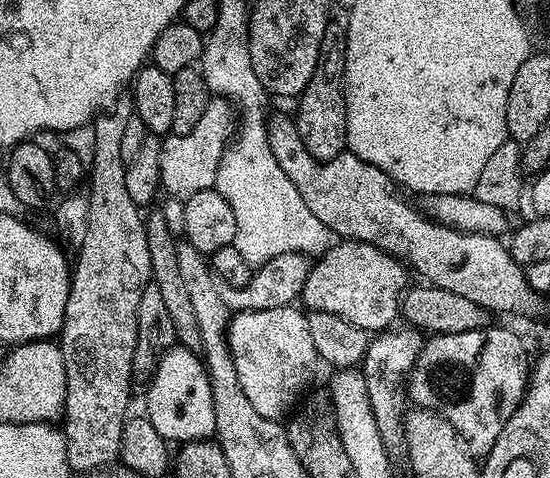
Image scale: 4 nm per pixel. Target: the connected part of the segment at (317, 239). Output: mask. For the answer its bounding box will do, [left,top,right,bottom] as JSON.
[219,146,332,267]

